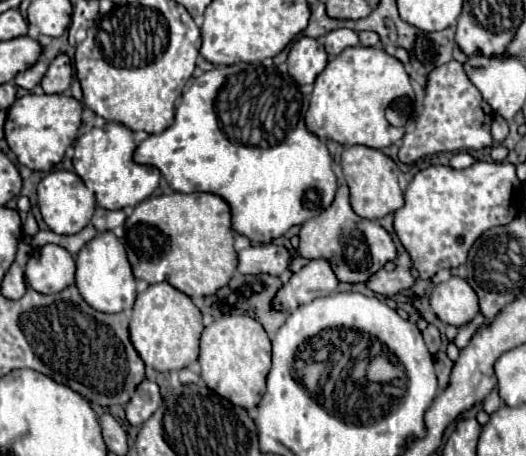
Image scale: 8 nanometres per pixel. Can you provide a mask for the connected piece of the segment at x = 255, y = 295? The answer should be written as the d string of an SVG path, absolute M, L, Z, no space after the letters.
M235 272L235 276L231 278L231 282L225 288L221 288L213 296L203 298L201 312L211 314L213 318L219 318L219 316L225 316L225 314L253 314L265 326L269 336L273 338L275 336L273 332L277 332L281 328L281 324L285 322L285 312L273 308L273 298L275 298L279 288L281 288L281 280L277 276L269 276L269 274L245 276L241 272Z

